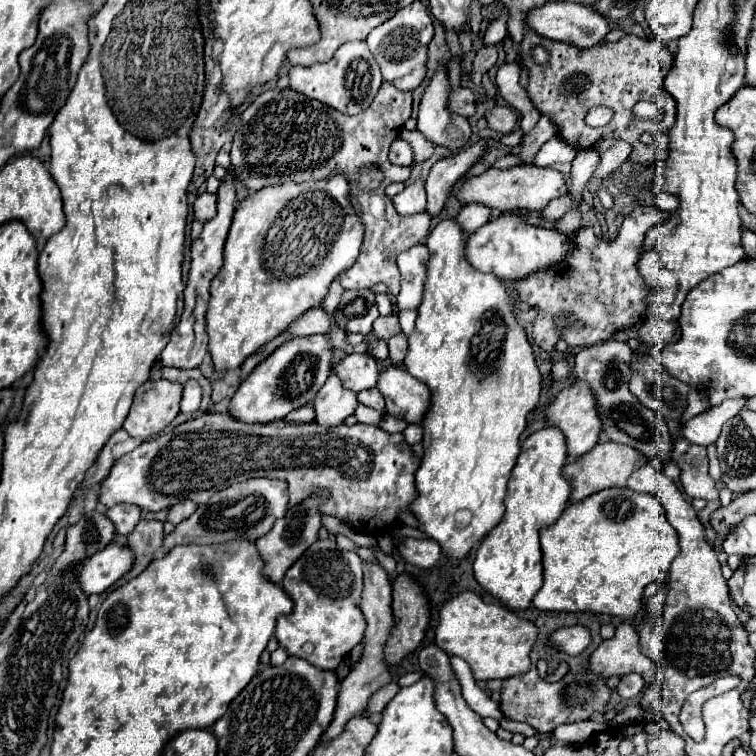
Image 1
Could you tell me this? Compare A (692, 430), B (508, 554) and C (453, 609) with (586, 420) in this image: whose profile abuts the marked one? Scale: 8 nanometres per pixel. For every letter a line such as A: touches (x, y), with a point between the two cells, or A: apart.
A: apart
B: touches (564, 438)
C: apart

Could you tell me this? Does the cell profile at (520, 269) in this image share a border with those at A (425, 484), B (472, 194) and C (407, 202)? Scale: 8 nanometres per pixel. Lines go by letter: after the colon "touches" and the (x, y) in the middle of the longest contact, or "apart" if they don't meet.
A: touches (478, 269)
B: touches (512, 211)
C: apart

